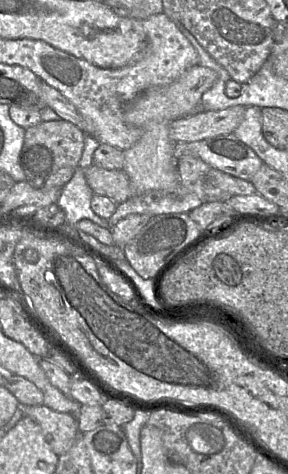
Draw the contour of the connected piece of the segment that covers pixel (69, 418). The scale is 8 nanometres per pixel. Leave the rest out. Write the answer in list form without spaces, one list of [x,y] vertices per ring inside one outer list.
[[[44,405],[22,406],[22,412],[40,426],[45,441],[57,456],[71,449],[79,432],[78,421],[72,414],[57,412]]]

